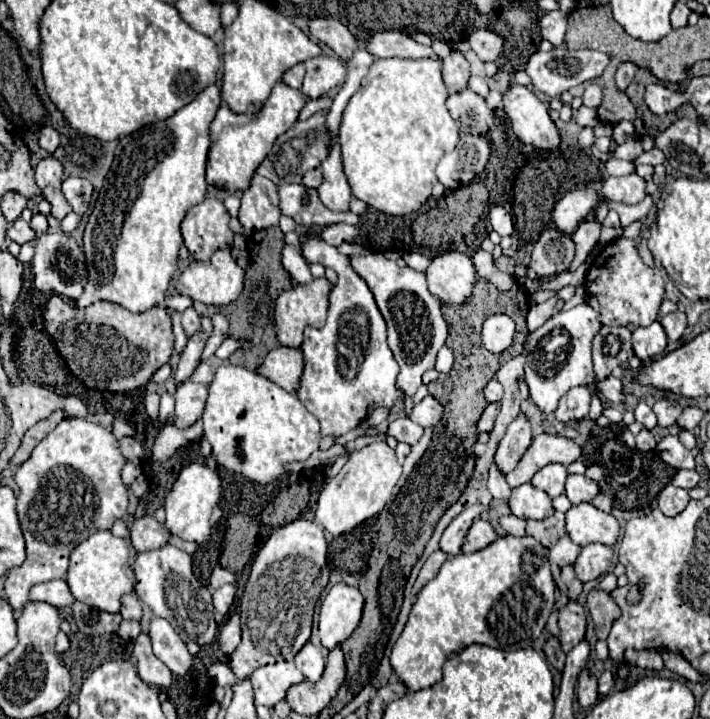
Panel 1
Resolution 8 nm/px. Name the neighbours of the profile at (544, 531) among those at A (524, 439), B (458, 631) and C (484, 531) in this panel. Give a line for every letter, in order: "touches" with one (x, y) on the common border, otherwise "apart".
A: apart
B: touches (538, 541)
C: apart

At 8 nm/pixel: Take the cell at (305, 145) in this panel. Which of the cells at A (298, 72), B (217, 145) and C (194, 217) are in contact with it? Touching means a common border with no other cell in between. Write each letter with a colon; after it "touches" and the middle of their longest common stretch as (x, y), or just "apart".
A: apart
B: touches (273, 144)
C: apart

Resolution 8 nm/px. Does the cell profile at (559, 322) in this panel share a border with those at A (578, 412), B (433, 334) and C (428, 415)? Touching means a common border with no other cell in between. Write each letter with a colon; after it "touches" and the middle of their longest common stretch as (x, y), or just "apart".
A: touches (565, 393)
B: apart
C: apart

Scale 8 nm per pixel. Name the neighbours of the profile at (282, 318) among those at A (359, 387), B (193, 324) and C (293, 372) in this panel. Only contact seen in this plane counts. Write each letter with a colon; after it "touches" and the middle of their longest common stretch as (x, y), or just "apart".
A: touches (324, 319)
B: apart
C: touches (290, 347)

